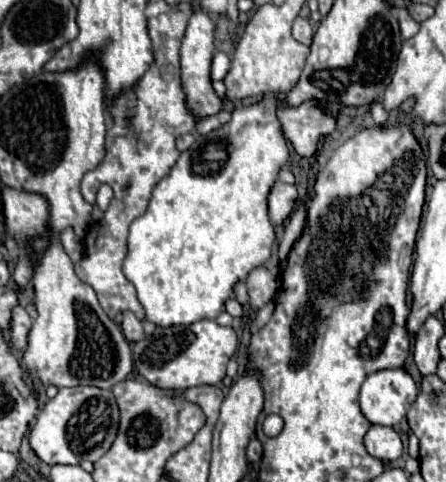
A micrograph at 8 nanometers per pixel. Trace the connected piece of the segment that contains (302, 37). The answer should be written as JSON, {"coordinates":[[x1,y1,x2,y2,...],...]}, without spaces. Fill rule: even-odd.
{"coordinates":[[298,17,298,19,294,21,292,35,294,35,294,39,296,39,296,41,300,41,300,43,304,43,304,45,310,45,312,35,314,35,314,27,312,27,312,23,310,23,308,19]]}

